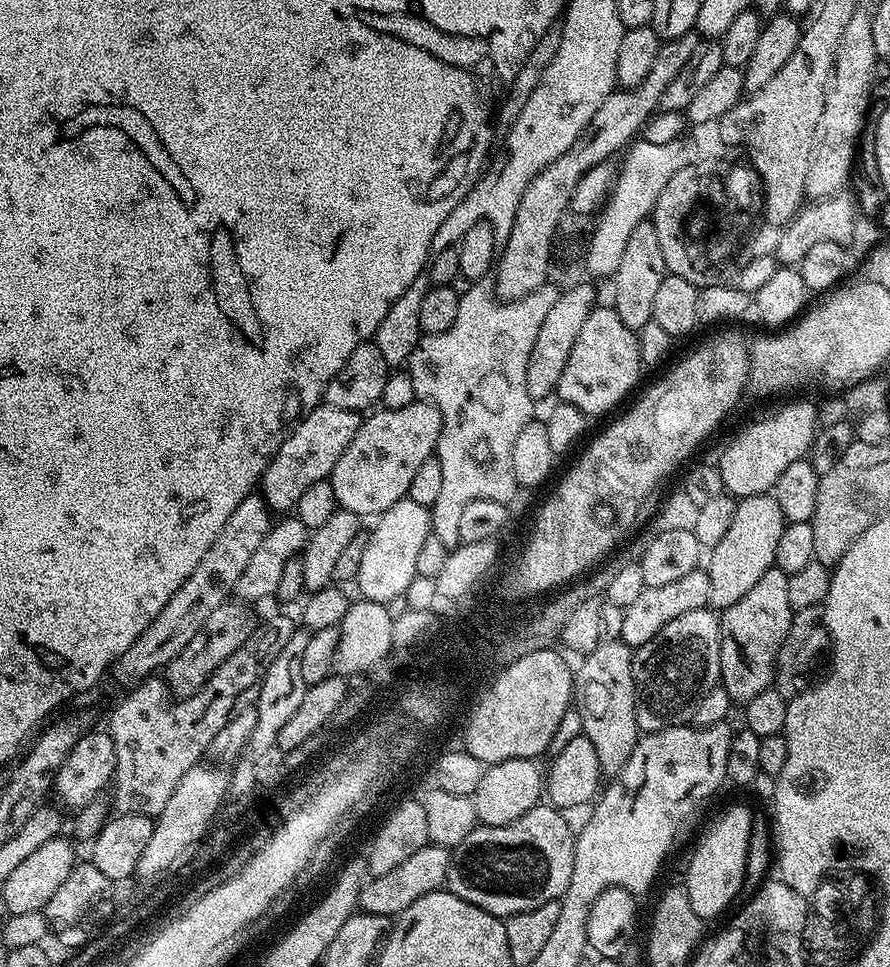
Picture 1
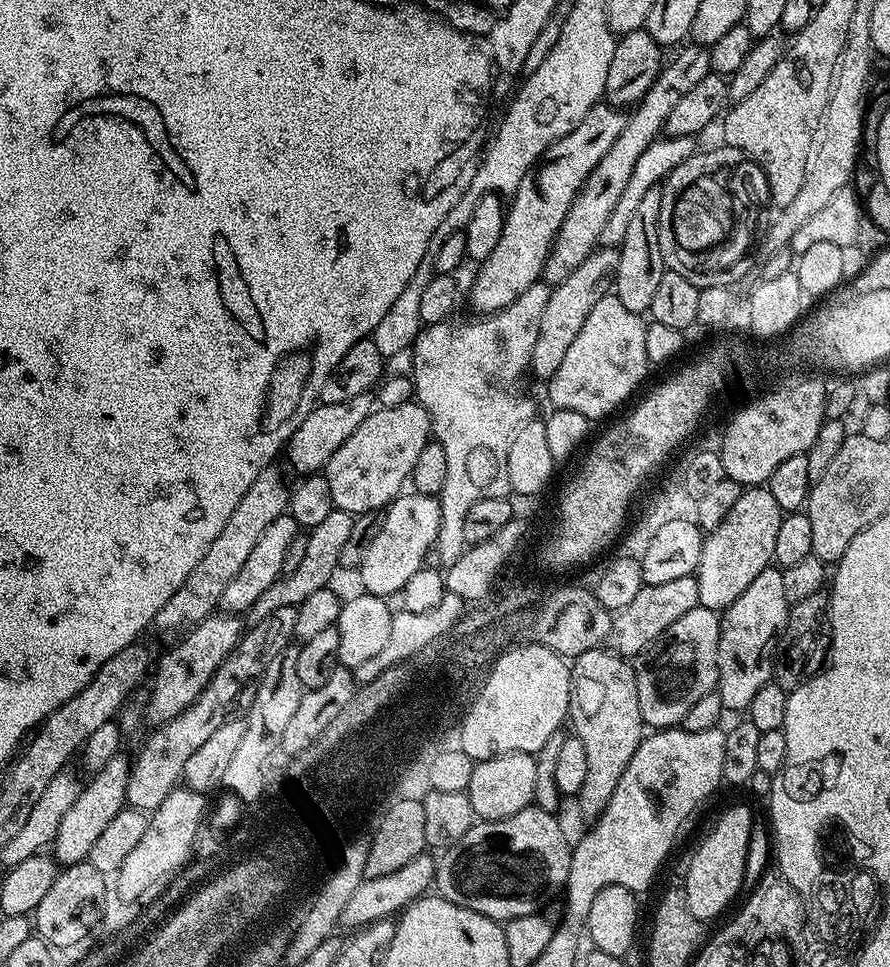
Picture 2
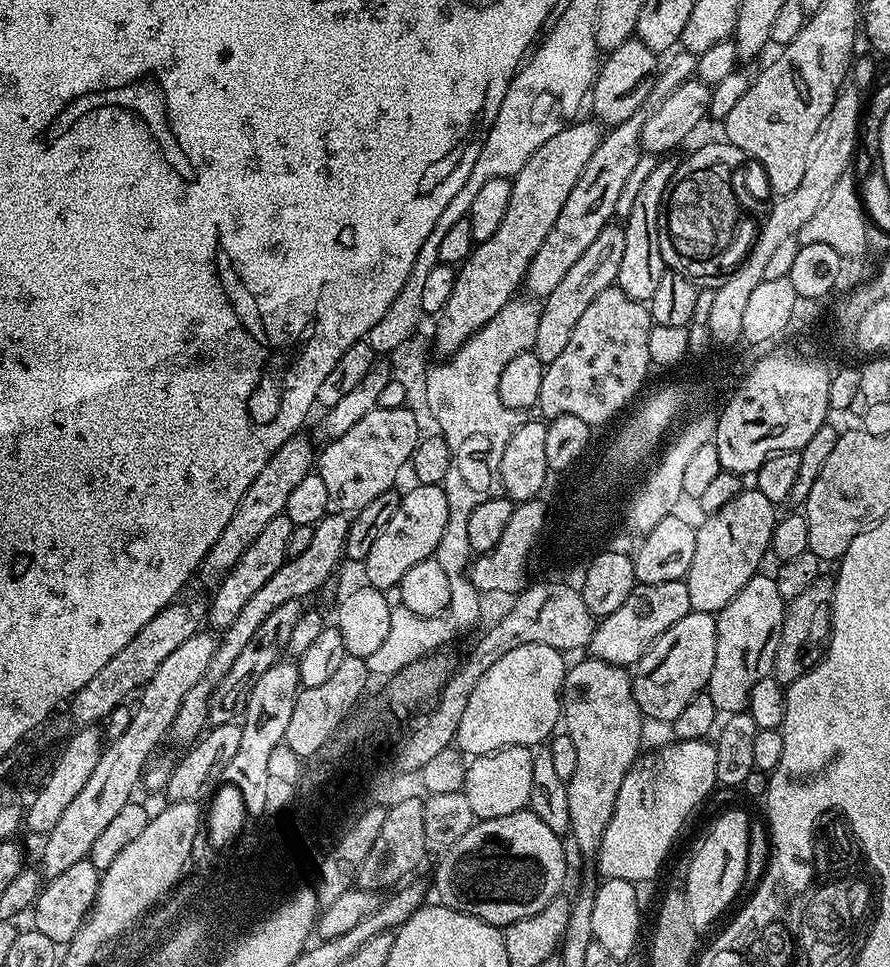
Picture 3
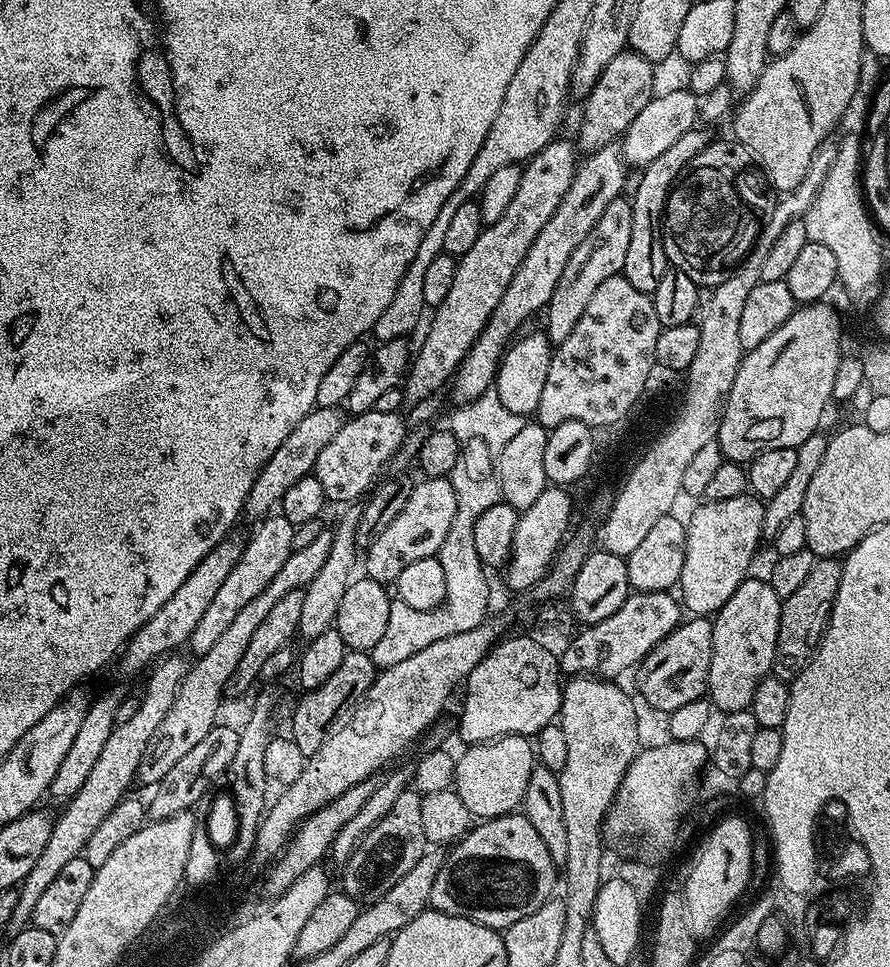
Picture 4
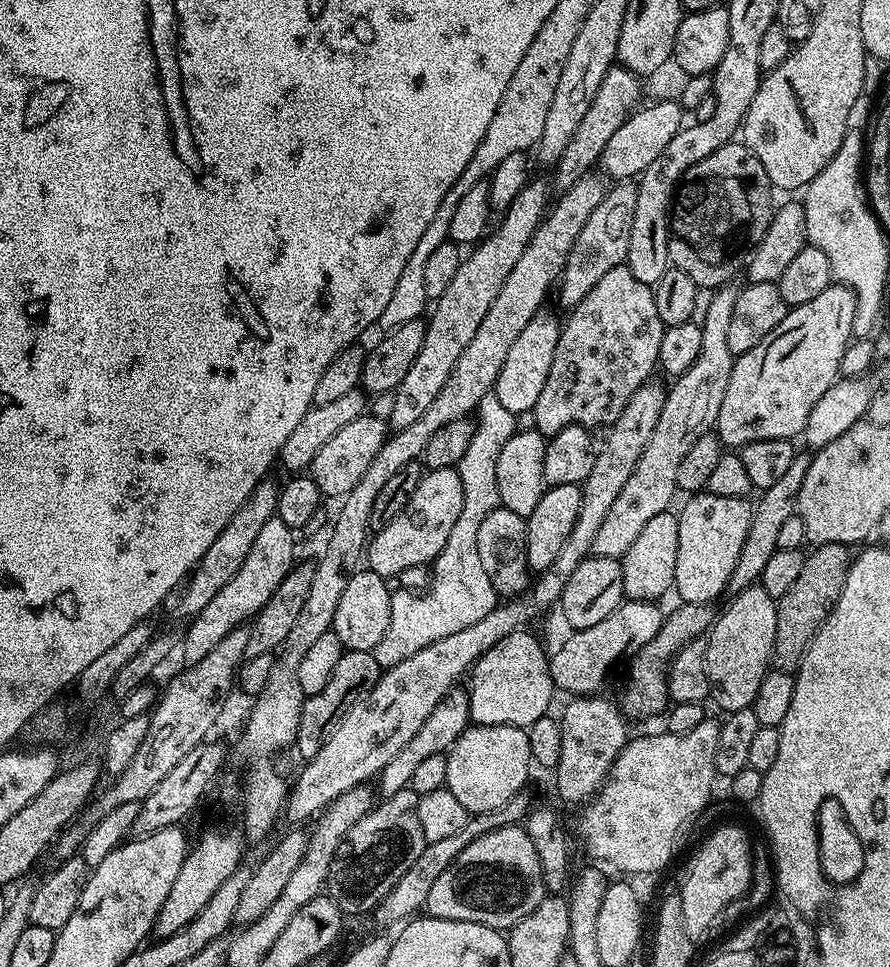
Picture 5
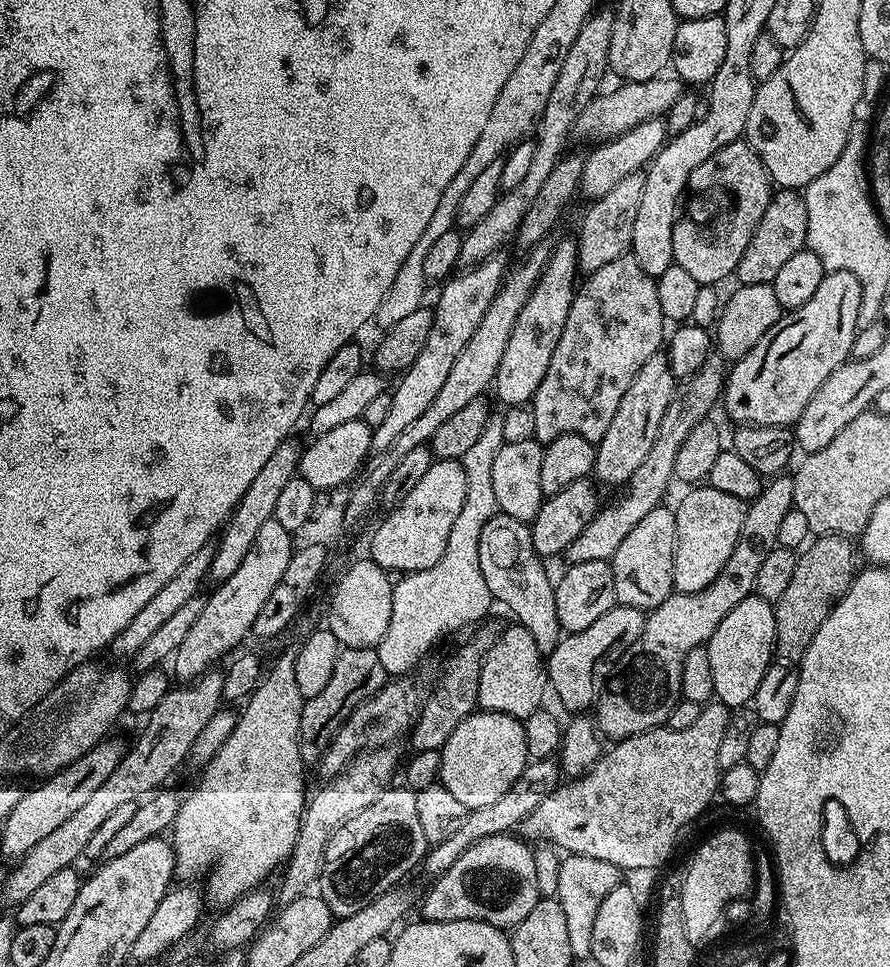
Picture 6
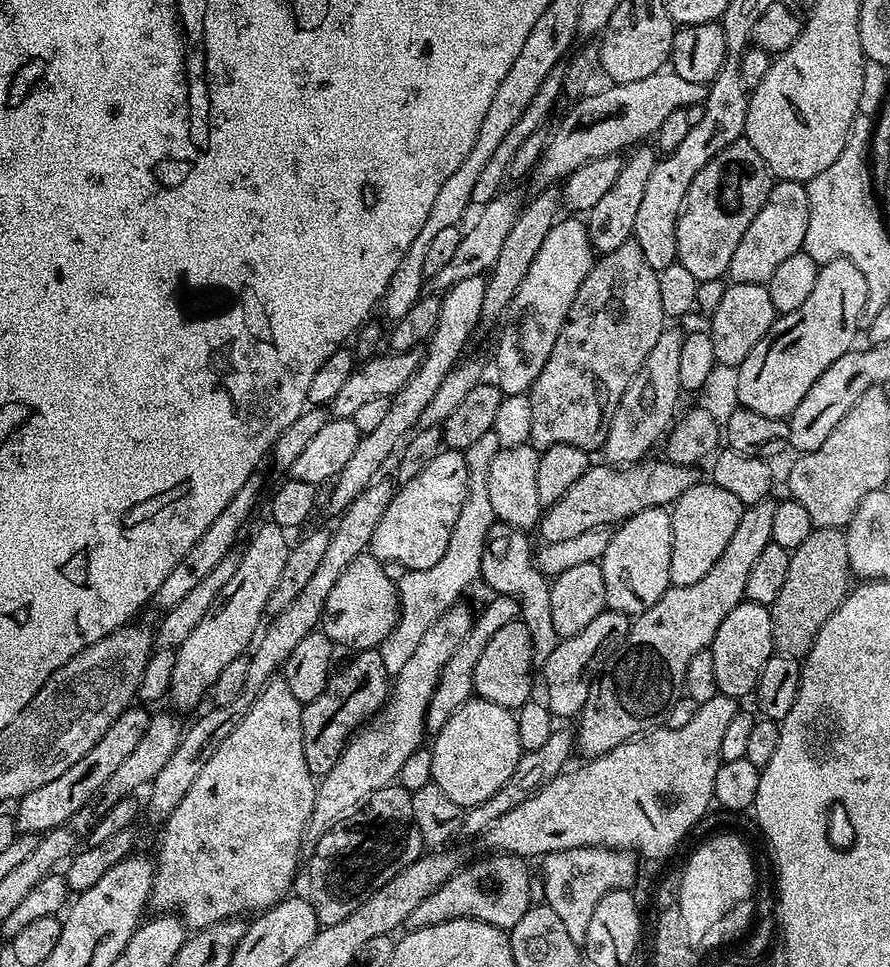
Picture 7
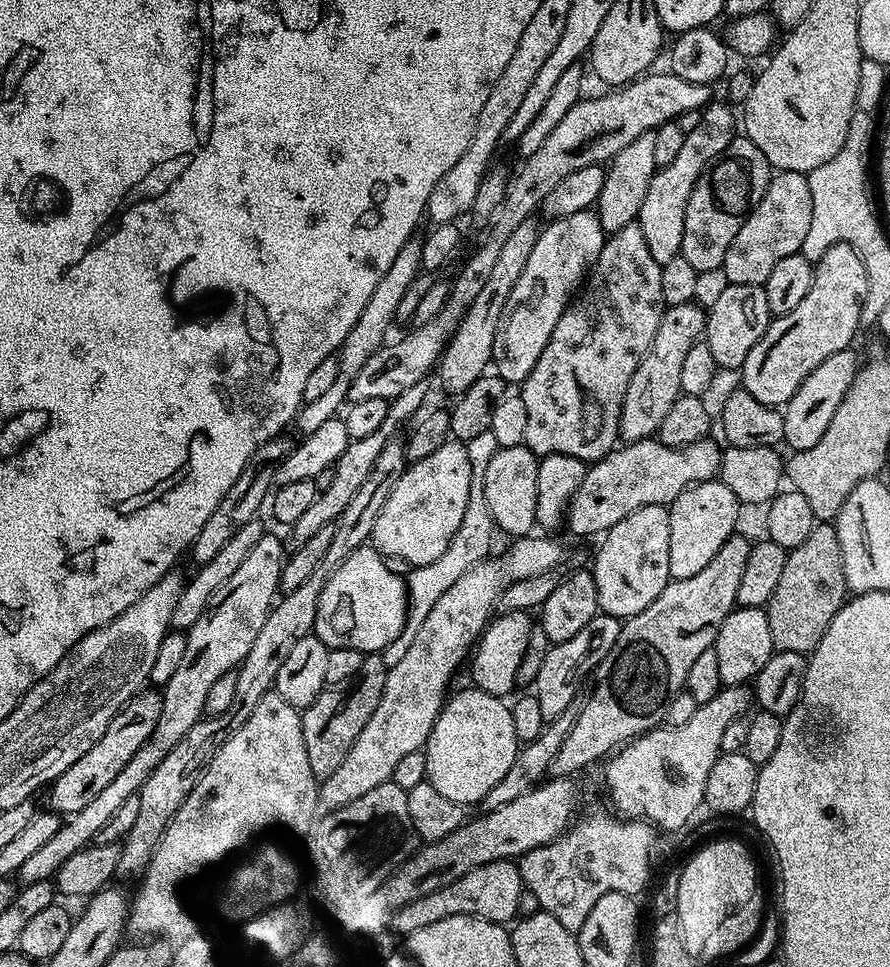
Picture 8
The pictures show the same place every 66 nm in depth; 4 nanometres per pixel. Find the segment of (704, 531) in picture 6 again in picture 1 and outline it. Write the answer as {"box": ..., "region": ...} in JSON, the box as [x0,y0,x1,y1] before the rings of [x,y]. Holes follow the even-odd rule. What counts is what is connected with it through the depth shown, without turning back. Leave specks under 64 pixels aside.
{"box":[706,494,785,610],"region":[[[770,494],[763,496],[745,496],[734,510],[734,518],[730,521],[730,530],[722,534],[722,542],[710,550],[706,560],[706,571],[710,578],[709,605],[713,609],[723,610],[734,606],[742,594],[746,594],[766,574],[766,570],[774,567],[774,553],[785,526],[785,518],[778,502]]]}

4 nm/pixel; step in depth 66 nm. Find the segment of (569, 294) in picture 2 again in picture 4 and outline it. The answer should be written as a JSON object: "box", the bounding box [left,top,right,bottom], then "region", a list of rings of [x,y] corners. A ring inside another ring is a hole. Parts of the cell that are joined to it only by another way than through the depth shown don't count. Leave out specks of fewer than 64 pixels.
{"box":[546,198,633,345],"region":[[[621,198],[610,202],[602,218],[598,218],[598,226],[594,226],[594,230],[586,234],[586,238],[582,238],[582,246],[578,246],[578,250],[570,254],[570,262],[566,262],[566,270],[562,270],[558,286],[554,286],[554,294],[550,294],[550,302],[546,309],[546,333],[553,345],[566,342],[566,338],[570,338],[570,330],[574,330],[578,318],[582,318],[591,296],[598,291],[598,286],[602,286],[606,278],[614,278],[623,273],[626,266],[626,250],[630,246],[630,229],[633,226],[631,199]]]}

